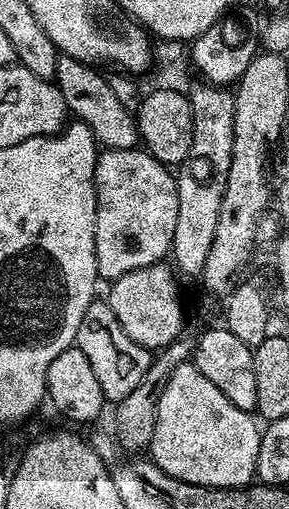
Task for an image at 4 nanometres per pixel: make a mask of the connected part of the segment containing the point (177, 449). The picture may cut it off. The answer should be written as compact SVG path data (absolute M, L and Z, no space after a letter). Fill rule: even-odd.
M194 362L182 363L180 367L173 369L173 377L169 377L169 385L165 385L165 389L161 393L161 401L157 401L157 425L153 429L153 441L149 448L150 458L169 477L177 477L181 481L193 485L230 488L248 486L256 478L255 466L257 465L257 449L261 434L260 424L255 424L254 418L256 419L256 416L252 412L237 409L237 405L233 405L233 401L229 401L229 397L225 397L225 393L221 393L221 389L217 389L217 385L213 385L213 381L209 381L209 377L205 377L205 373L201 373L201 369L197 369Z

